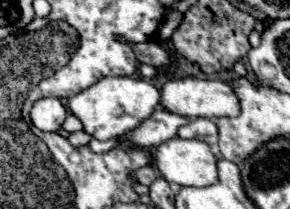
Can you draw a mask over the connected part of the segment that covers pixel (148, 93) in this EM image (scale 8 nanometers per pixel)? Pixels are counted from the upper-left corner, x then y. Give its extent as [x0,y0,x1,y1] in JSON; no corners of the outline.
[66,77,160,141]

